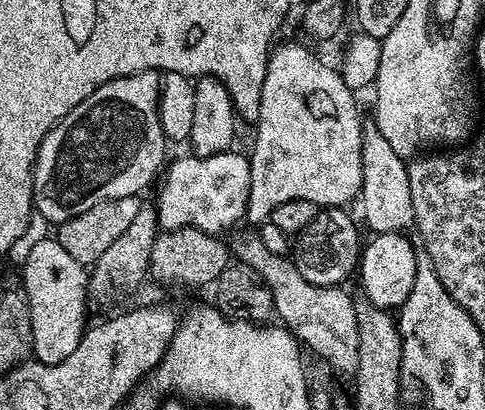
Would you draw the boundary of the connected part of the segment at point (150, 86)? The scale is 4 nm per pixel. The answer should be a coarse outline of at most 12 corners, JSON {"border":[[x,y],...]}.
{"border":[[160,80],[106,81],[46,133],[50,225],[161,174]]}

